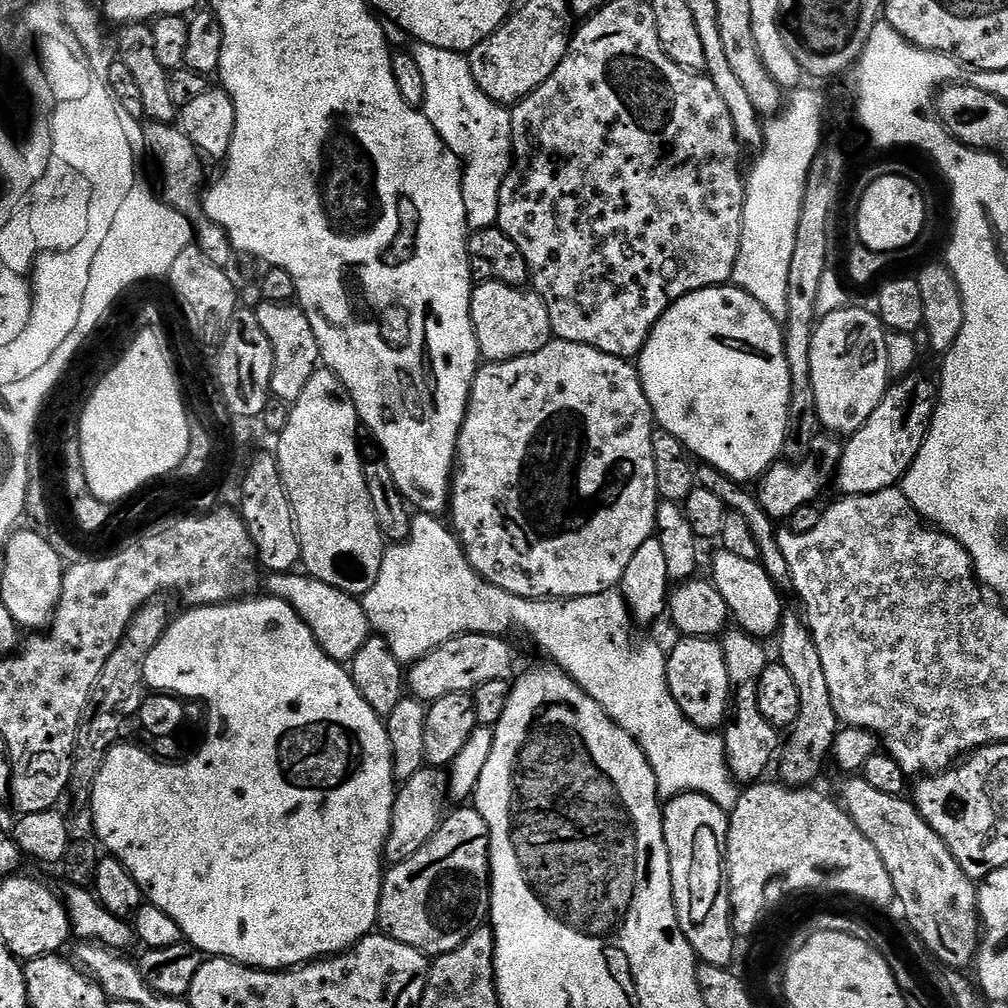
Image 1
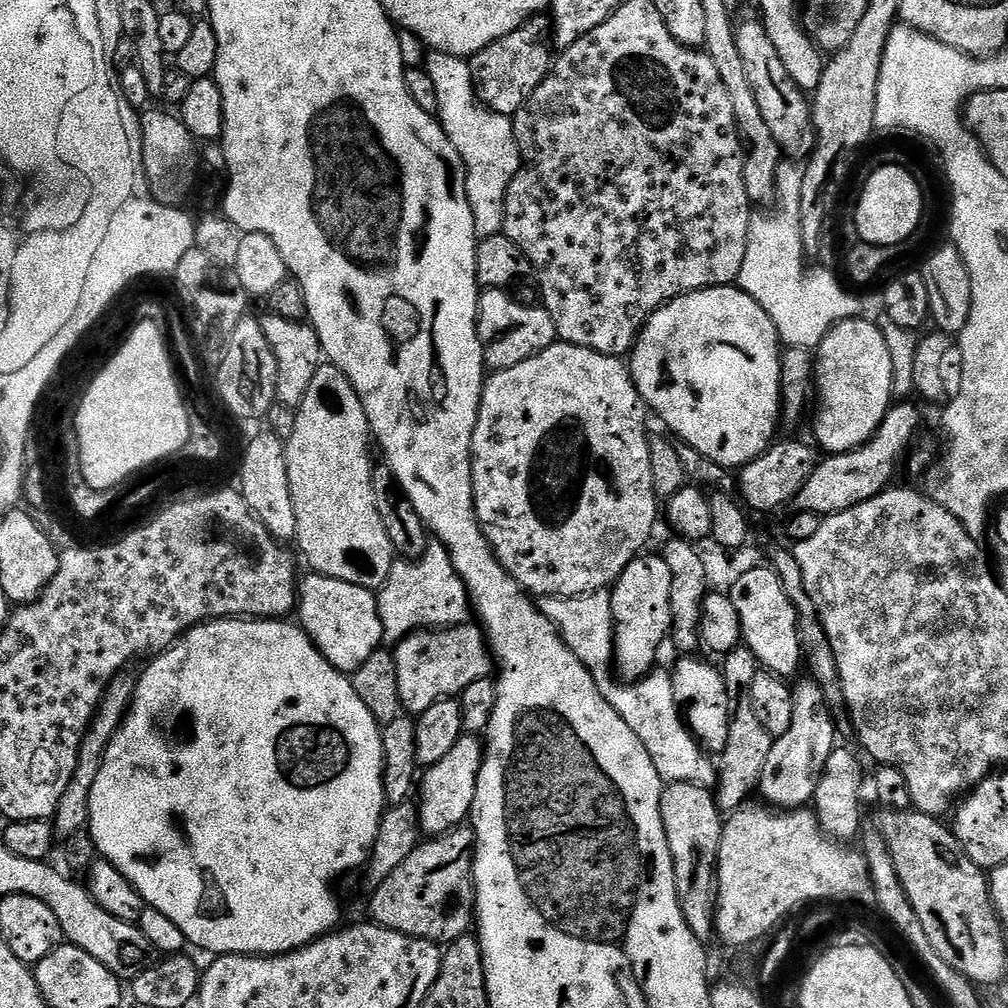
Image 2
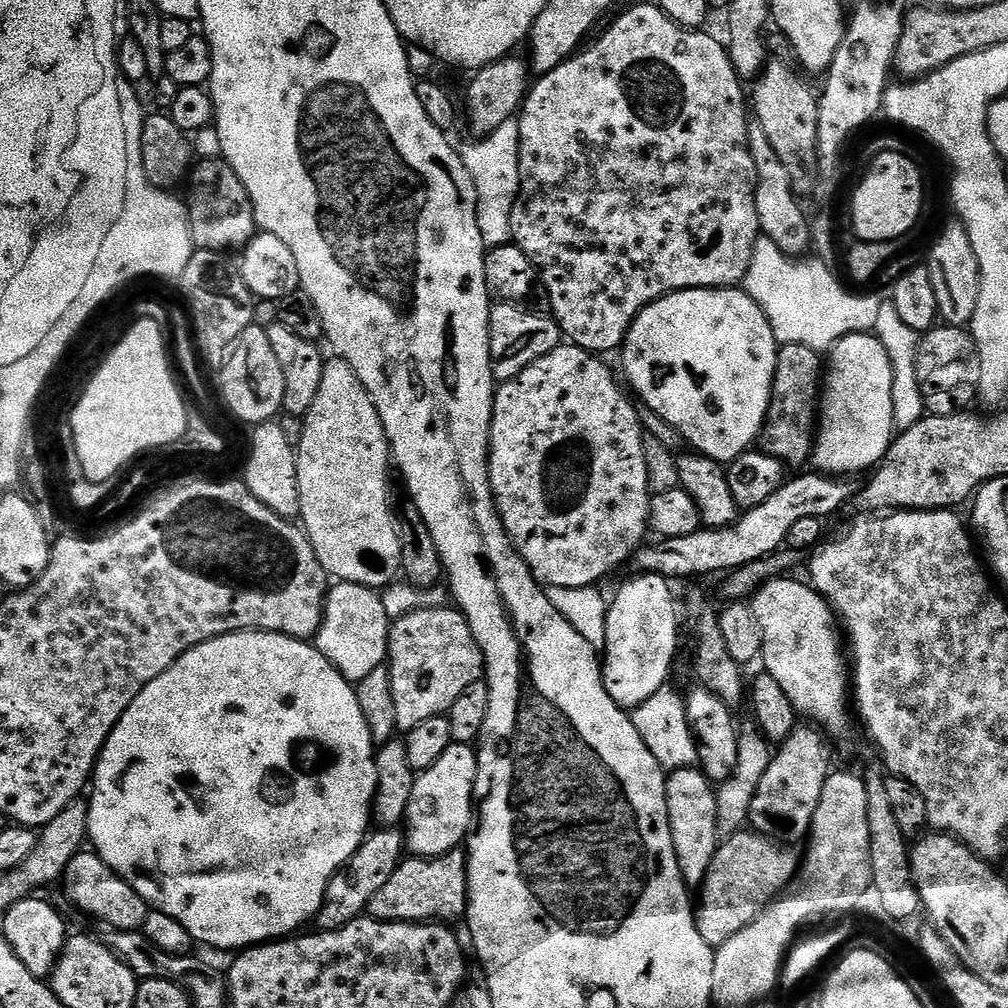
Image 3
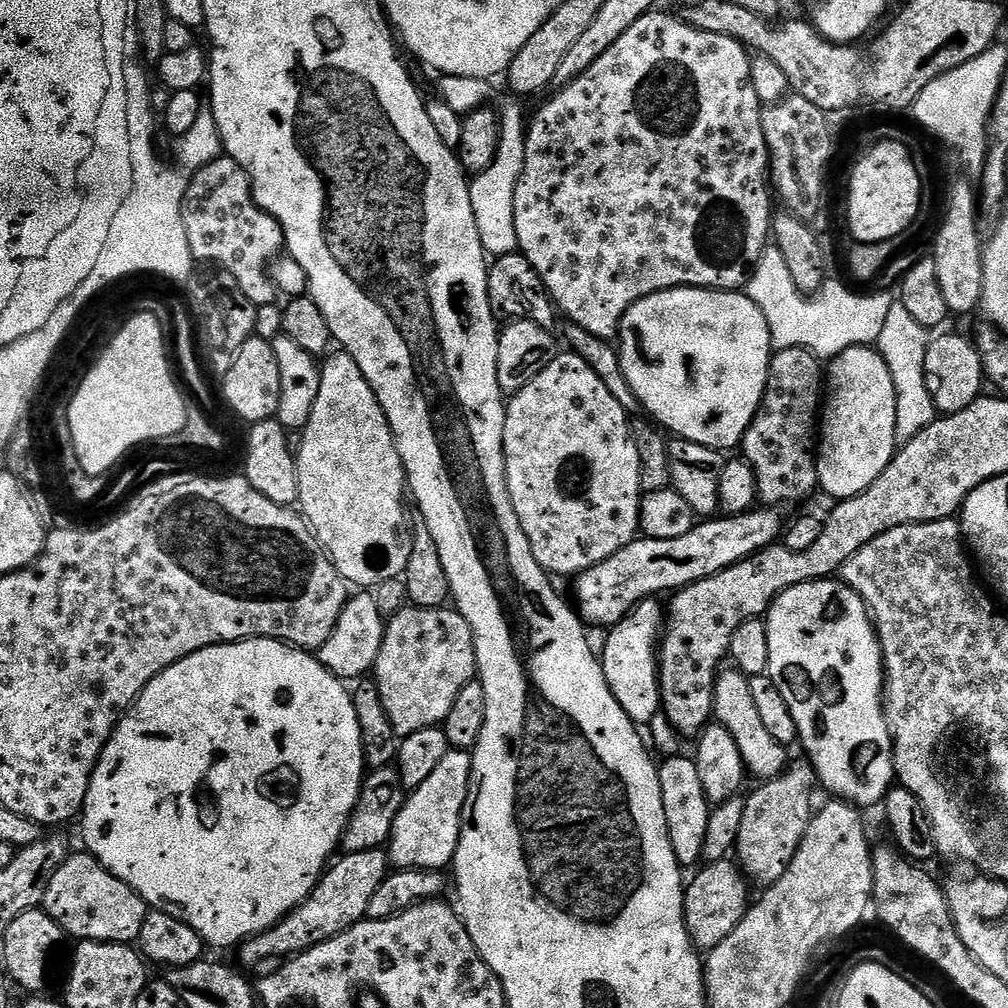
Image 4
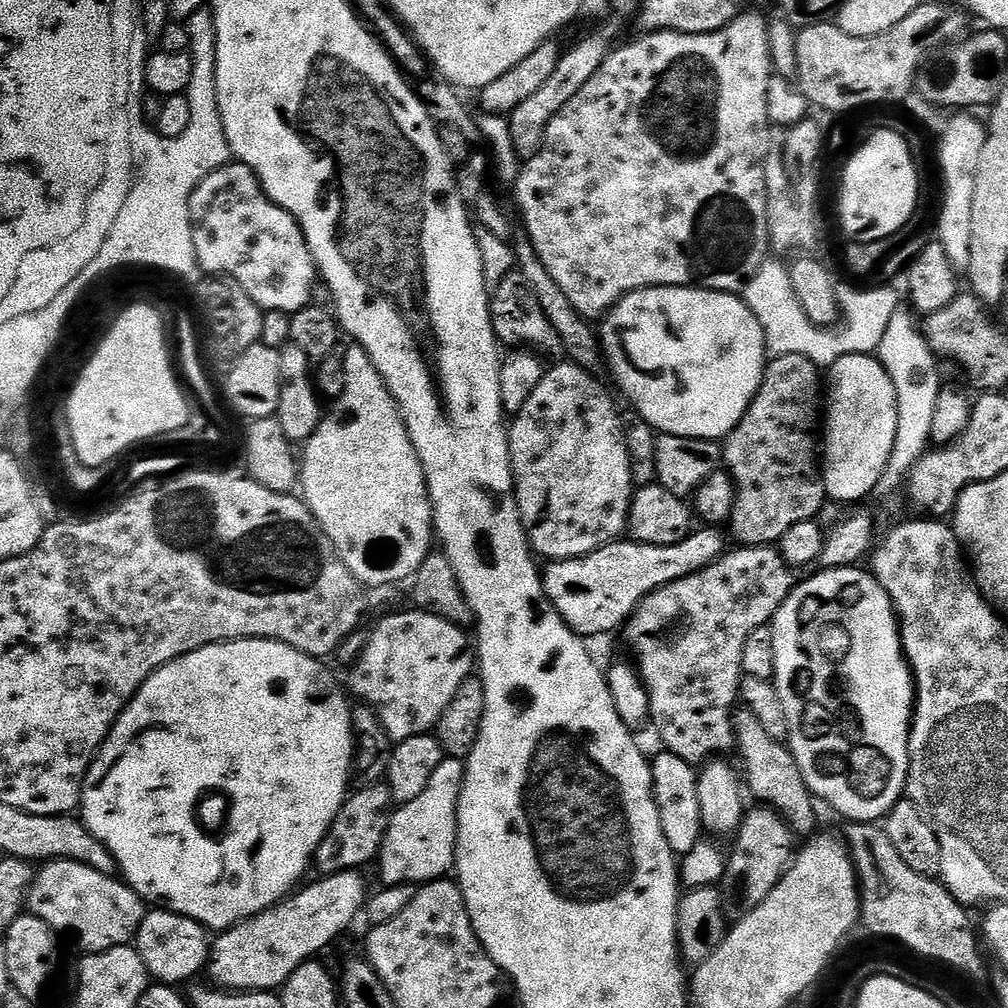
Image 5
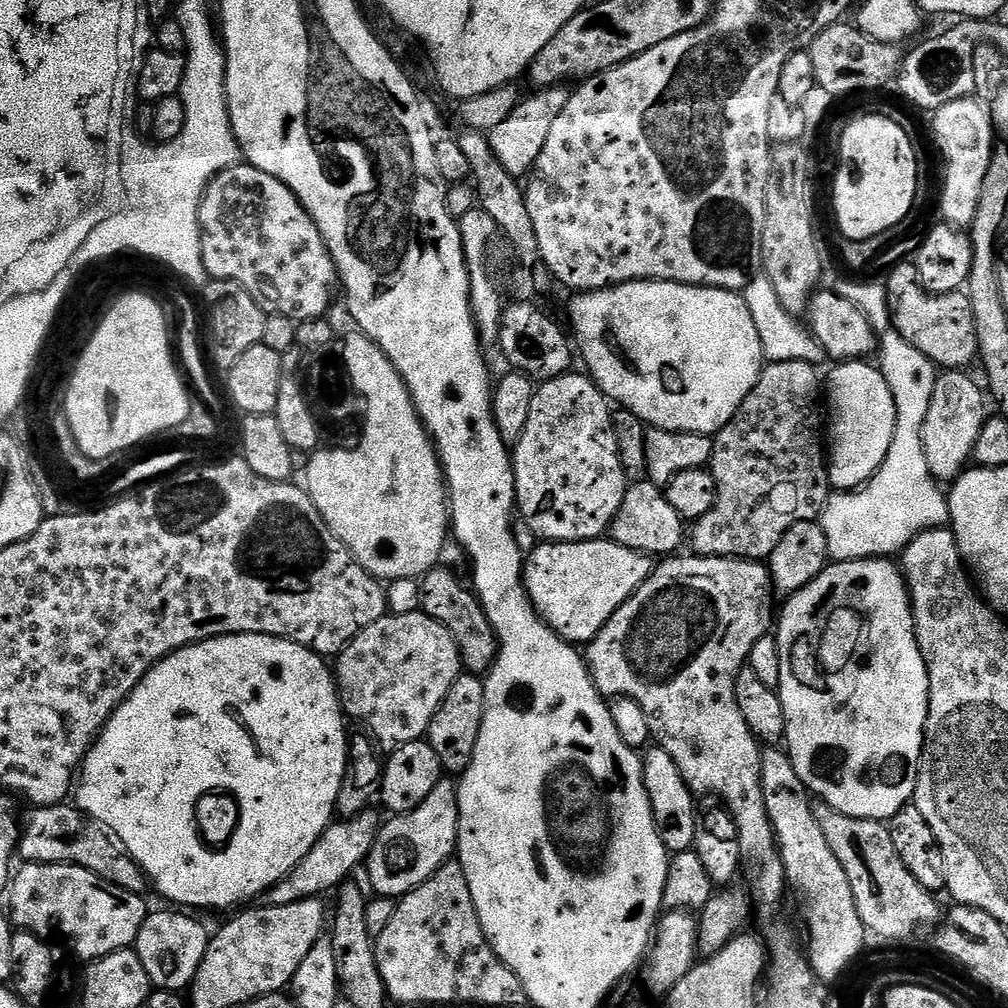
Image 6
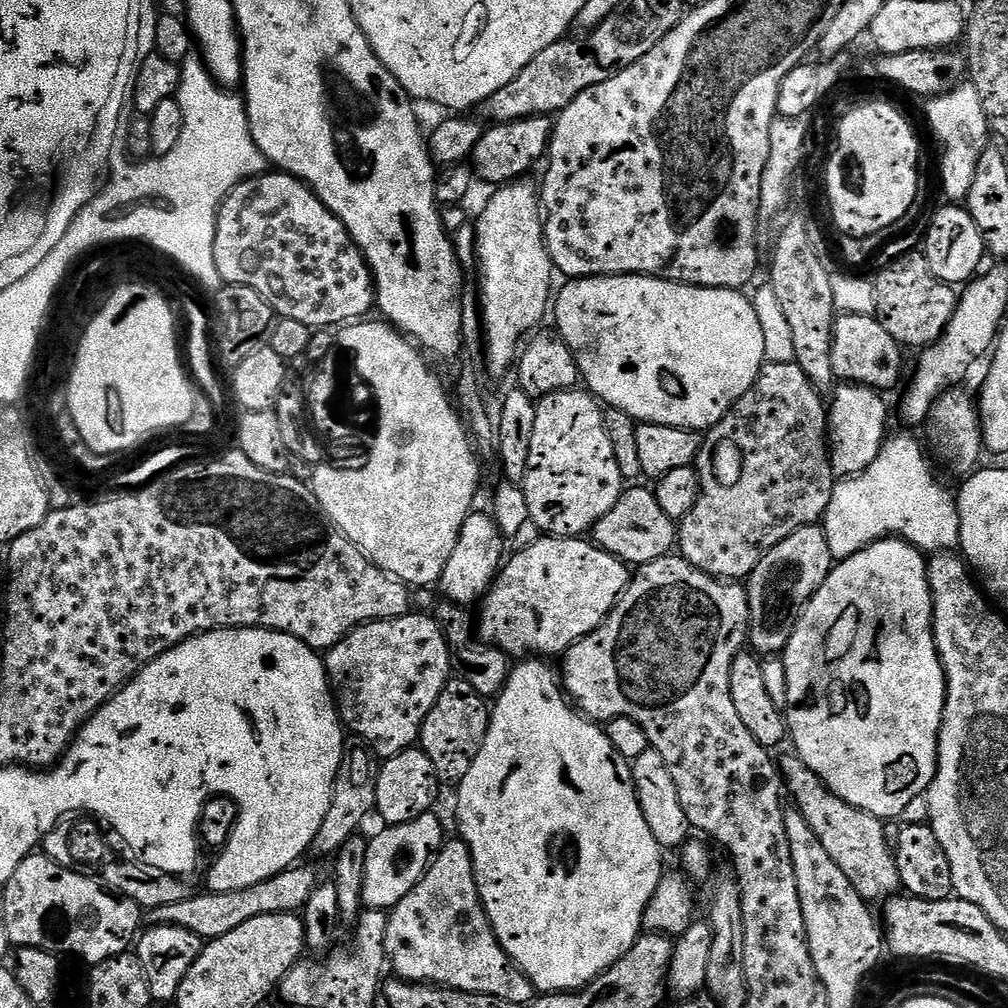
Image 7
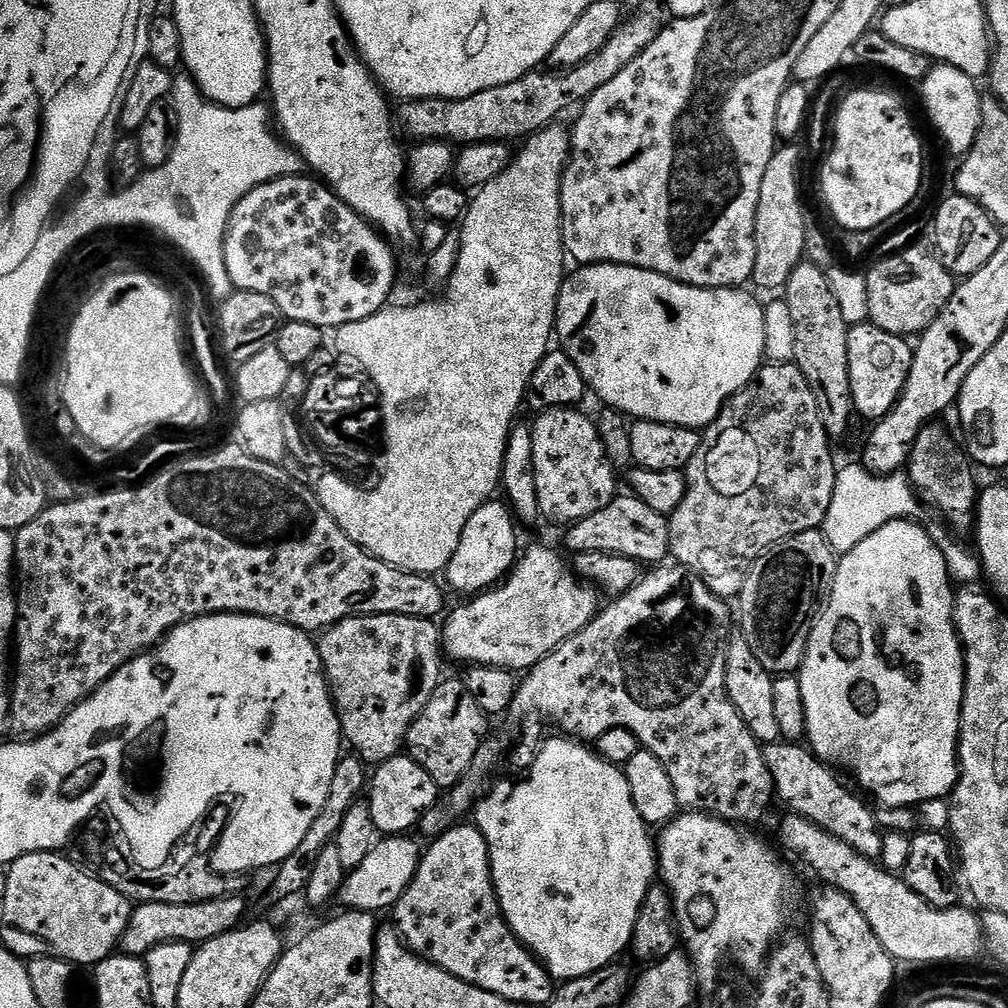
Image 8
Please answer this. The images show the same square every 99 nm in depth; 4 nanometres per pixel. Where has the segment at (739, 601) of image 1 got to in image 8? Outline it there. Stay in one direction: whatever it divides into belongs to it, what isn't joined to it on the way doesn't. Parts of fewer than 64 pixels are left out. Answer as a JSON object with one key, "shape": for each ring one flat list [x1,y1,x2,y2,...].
{"shape":[[915,519,911,520,895,520,886,526,882,526,882,530,874,530,874,534,870,534,870,538,866,538,866,542,858,542,858,546,854,546,854,550,843,553,839,557,836,565,836,577,832,580,832,592,826,598,822,611,817,615,813,626,812,633,808,639,808,649,804,655,804,661,800,663,800,685,802,686,802,702,806,706,806,740,813,752,829,766,836,766,836,763,845,764,850,771,856,775,856,780,869,792,867,795,873,801,877,800,877,805,885,808,912,808,916,804,924,804,927,800,940,800,949,795,956,786,956,780,960,776,960,715,962,714,962,702,964,701,964,647,960,645,960,635,956,633,956,619,954,618,954,610,956,609,956,598,954,595,954,581,948,575,948,567,946,566,946,558,942,554,939,543,924,528,916,525]]}

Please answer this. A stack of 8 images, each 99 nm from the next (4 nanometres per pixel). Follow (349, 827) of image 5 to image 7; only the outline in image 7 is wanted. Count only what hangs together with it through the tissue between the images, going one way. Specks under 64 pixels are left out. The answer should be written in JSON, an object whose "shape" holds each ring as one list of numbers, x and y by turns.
{"shape":[[293,866,285,872,274,874,274,878,266,878,266,882,258,882,255,886,246,886,246,890,230,890,229,892,213,892,193,894,182,902,174,902,174,906,158,906,151,909,152,924,177,924,184,930,198,934,207,942,214,938,222,938,222,934,230,934,237,926,243,926,254,918,262,918,262,914,299,913,307,905,307,900,318,885,318,877,312,868]]}

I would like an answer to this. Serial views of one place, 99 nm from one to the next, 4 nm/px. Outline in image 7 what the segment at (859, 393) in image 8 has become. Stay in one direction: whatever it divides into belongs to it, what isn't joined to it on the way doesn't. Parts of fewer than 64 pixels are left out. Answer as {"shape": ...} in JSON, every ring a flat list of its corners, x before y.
{"shape":[[845,312,837,315,836,324,832,327,832,349,830,360,834,366,837,381,850,384,864,384,867,388,885,390,892,388,900,380,900,371,904,368,902,346,890,334,886,334,884,327,876,321,875,315,862,312]]}

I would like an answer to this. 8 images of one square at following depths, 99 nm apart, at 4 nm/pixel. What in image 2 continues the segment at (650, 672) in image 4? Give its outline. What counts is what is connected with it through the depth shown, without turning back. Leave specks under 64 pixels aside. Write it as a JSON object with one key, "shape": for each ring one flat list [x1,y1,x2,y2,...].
{"shape":[[641,554,633,558,630,566,611,585,612,623,614,625,614,668,624,682,643,680,657,667,660,647,672,631,670,614,670,566,663,555]]}

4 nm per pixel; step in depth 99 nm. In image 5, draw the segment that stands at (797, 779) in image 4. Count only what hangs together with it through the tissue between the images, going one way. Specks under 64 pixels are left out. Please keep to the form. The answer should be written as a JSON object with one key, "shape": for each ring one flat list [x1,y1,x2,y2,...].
{"shape":[[767,806,755,807,745,811,744,820,731,841,724,877,718,885,722,903,729,913,743,914,766,902,766,894,778,886,794,856,794,833,780,813]]}

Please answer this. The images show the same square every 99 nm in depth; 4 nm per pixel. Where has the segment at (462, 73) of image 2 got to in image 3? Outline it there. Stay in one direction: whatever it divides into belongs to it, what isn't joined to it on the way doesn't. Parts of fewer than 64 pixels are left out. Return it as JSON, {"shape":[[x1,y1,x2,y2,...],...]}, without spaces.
{"shape":[[512,119,498,126,491,134,476,138,459,149,468,171,470,192,476,205,478,234,482,234,485,249,497,248,512,238,512,207,520,189,520,122]]}

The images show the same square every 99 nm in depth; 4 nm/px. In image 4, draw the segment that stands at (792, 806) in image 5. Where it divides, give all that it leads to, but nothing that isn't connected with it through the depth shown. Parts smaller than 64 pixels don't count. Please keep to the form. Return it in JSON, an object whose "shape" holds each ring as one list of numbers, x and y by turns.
{"shape":[[734,666,725,667,717,672,714,682,714,706,712,715,715,723,720,724,734,738,738,746,738,754,742,754,742,762,749,773,760,776,761,781,773,780,781,776,790,763,789,749,779,744,766,730,750,691,750,679]]}

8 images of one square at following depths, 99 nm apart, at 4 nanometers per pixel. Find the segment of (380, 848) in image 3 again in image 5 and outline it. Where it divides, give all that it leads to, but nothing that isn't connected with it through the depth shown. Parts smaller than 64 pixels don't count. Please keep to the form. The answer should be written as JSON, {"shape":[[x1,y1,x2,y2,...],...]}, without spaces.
{"shape":[[355,871,320,876,309,888,301,887,276,907,219,933,210,944,207,979,217,988,234,992,270,992,283,988,303,963,319,957,319,952,334,943,336,935,346,931,359,912,361,915,366,891,360,875]]}

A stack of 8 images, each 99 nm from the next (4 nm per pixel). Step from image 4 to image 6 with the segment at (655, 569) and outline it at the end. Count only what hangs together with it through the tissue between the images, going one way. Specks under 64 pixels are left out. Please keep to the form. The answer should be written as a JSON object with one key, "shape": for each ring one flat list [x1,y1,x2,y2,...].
{"shape":[[610,538,583,540,569,544,540,542,524,561,524,588,536,607,536,613,562,639,573,646,587,646,610,622,614,610,626,602,646,582,654,560]]}

